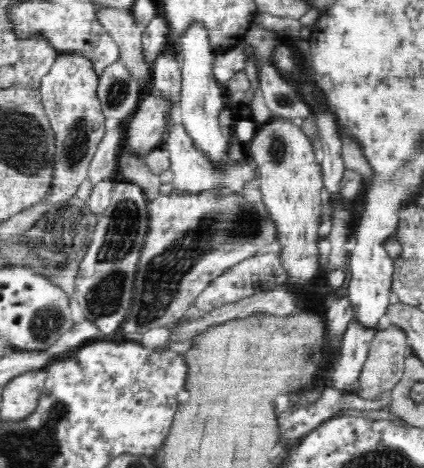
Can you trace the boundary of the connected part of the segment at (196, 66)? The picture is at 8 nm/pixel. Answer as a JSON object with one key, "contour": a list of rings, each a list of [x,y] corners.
{"contour":[[[200,21],[192,22],[180,33],[179,37],[180,60],[182,62],[181,73],[181,93],[179,97],[181,117],[186,132],[194,140],[196,148],[200,149],[205,157],[215,165],[222,167],[226,161],[228,153],[229,140],[224,138],[218,123],[220,111],[227,107],[225,89],[220,86],[219,81],[214,76],[214,65],[217,53],[214,52],[210,38],[208,38],[208,29]]]}

